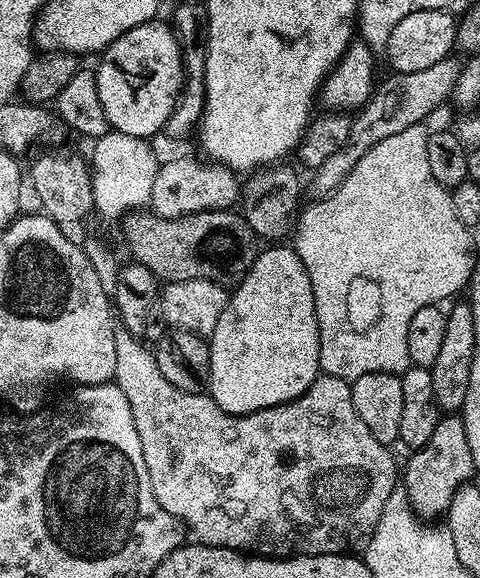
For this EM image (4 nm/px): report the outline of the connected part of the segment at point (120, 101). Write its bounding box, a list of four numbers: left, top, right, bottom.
[94,19,184,139]

